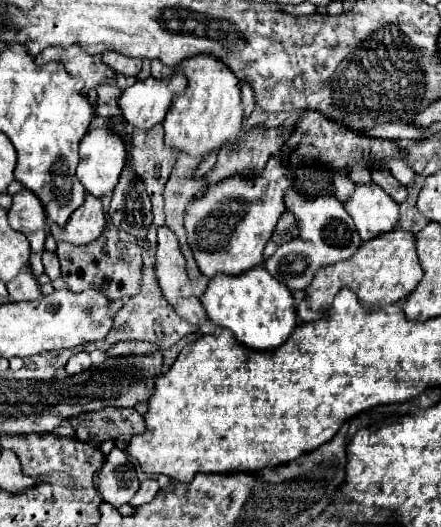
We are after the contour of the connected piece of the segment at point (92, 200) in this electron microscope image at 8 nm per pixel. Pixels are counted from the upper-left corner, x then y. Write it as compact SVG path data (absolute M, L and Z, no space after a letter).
M87 195L83 205L73 211L73 215L65 223L65 227L59 229L51 221L49 233L55 241L67 241L67 243L73 243L73 245L87 245L87 243L95 241L95 237L99 237L105 223L107 221L105 221L105 215L103 215L101 199Z

